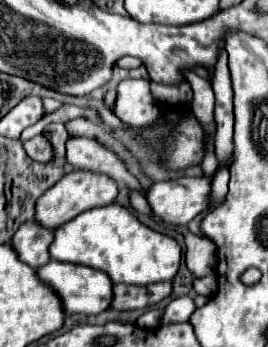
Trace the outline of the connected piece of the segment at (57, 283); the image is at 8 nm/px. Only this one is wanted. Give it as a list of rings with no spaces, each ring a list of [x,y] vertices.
[[[49,260],[45,266],[39,266],[35,270],[37,278],[47,284],[61,300],[61,306],[67,314],[101,314],[103,310],[109,308],[111,302],[111,280],[107,280],[107,274],[95,272],[93,268],[87,266],[77,266],[77,264],[65,264],[65,262],[55,262]]]

